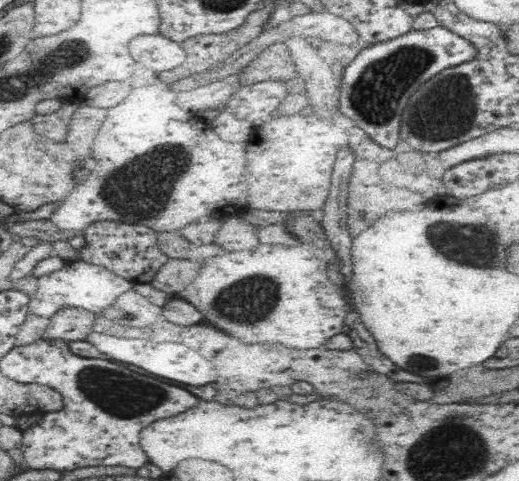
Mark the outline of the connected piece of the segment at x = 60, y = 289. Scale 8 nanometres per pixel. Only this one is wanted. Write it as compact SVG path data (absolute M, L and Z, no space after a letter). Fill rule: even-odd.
M78 264L69 265L66 269L61 269L49 273L39 279L39 293L31 299L31 303L28 305L28 311L36 315L37 317L43 317L50 320L57 312L67 308L83 308L84 310L93 312L94 314L100 315L101 312L110 305L115 303L115 300L126 291L137 288L134 281L121 277L109 269L105 268L94 268L94 267L83 267Z

